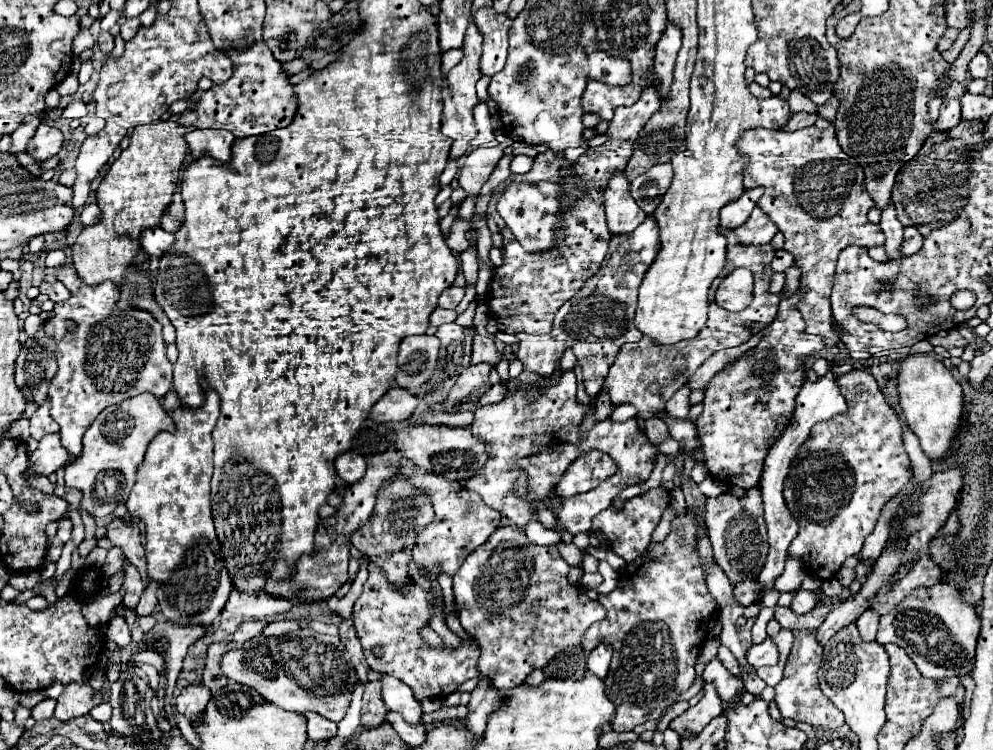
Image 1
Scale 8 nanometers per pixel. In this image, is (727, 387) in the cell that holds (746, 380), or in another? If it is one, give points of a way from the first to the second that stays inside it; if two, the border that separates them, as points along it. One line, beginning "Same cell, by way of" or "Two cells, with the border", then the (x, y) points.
Same cell, by way of (737, 387)

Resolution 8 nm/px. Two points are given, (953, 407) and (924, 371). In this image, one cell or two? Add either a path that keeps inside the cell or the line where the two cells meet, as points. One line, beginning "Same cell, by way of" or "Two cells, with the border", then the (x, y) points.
Same cell, by way of (941, 387)

